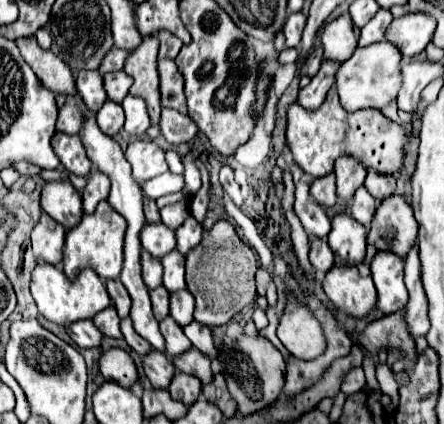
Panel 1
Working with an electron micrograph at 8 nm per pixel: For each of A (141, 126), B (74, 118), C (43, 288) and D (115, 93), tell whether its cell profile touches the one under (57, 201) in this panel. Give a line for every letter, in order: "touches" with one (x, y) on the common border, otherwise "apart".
A: apart
B: apart
C: apart
D: apart

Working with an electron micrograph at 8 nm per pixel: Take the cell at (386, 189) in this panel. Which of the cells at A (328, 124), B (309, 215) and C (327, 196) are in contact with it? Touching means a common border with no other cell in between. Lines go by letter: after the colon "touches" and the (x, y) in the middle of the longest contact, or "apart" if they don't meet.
A: touches (379, 172)
B: apart
C: apart

